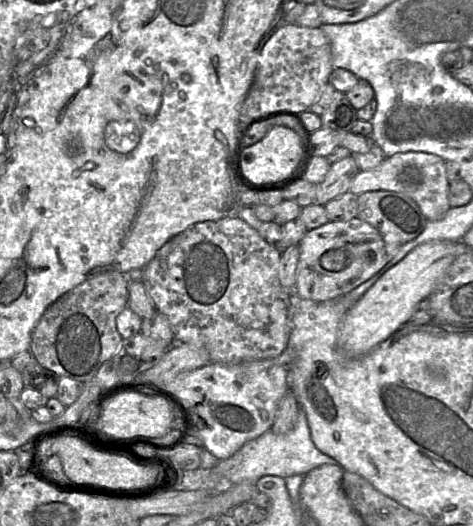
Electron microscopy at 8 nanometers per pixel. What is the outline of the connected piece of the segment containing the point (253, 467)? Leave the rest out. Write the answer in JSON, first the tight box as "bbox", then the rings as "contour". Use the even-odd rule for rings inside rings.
{"bbox":[230,409,338,484],"contour":[[[300,409],[295,428],[287,434],[267,431],[258,438],[244,444],[233,456],[235,466],[231,469],[230,484],[244,481],[257,481],[264,475],[287,478],[292,475],[305,475],[309,471],[324,465],[337,465],[338,462],[320,452],[313,444],[305,414]]]}

